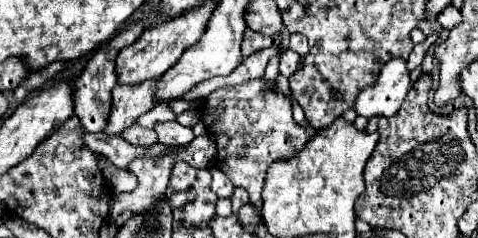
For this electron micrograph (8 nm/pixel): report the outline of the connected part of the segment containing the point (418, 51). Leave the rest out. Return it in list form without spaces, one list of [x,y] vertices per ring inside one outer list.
[[[433,34],[433,37],[427,37],[423,43],[415,45],[415,49],[411,51],[411,55],[409,55],[409,59],[407,59],[407,69],[409,69],[409,71],[413,71],[415,67],[419,67],[419,65],[421,65],[421,61],[423,61],[425,53],[429,51],[429,47],[435,43],[435,39],[437,38],[438,36]]]

